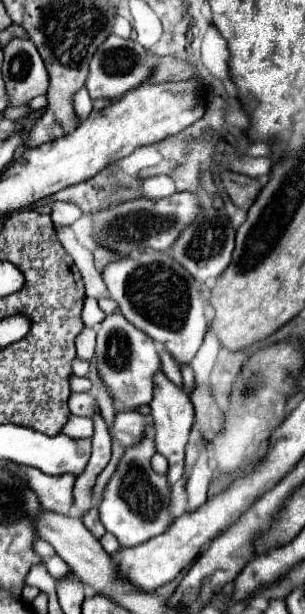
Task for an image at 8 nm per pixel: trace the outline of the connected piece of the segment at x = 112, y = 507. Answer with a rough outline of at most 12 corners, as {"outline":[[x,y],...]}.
{"outline":[[153,436],[125,448],[99,518],[121,546],[165,532],[171,490]]}

